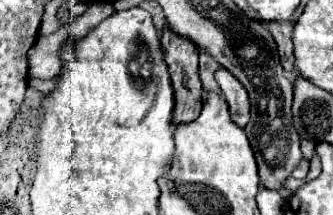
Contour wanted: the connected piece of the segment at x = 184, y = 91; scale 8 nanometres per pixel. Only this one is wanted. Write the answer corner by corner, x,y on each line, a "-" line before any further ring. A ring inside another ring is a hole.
170,28
162,30
164,60
174,86
174,122
194,120
202,106
202,84
198,78
198,48
190,38
184,38

